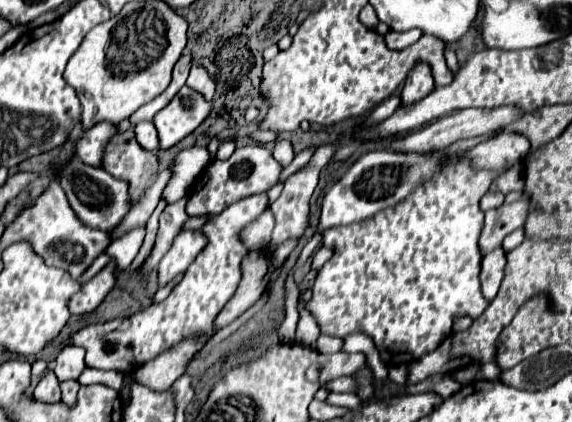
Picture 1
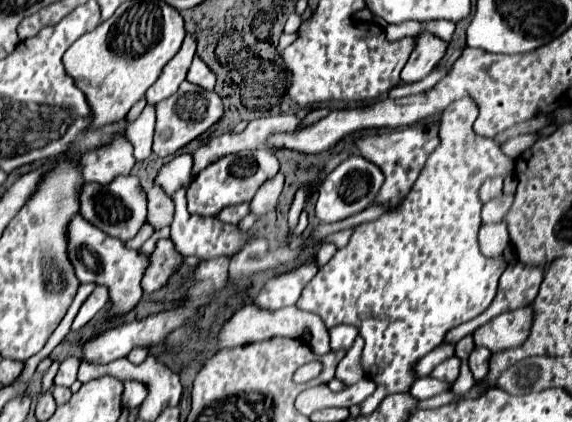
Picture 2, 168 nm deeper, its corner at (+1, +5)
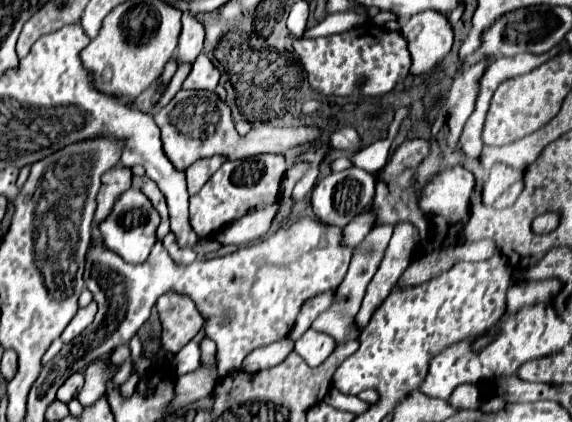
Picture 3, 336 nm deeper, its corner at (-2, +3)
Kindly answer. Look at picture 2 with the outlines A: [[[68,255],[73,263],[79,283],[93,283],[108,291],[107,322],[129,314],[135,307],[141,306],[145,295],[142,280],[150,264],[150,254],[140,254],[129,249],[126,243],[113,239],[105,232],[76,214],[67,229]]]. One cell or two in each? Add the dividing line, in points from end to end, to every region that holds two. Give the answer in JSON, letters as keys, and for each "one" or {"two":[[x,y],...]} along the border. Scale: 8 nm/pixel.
{"A":"one"}

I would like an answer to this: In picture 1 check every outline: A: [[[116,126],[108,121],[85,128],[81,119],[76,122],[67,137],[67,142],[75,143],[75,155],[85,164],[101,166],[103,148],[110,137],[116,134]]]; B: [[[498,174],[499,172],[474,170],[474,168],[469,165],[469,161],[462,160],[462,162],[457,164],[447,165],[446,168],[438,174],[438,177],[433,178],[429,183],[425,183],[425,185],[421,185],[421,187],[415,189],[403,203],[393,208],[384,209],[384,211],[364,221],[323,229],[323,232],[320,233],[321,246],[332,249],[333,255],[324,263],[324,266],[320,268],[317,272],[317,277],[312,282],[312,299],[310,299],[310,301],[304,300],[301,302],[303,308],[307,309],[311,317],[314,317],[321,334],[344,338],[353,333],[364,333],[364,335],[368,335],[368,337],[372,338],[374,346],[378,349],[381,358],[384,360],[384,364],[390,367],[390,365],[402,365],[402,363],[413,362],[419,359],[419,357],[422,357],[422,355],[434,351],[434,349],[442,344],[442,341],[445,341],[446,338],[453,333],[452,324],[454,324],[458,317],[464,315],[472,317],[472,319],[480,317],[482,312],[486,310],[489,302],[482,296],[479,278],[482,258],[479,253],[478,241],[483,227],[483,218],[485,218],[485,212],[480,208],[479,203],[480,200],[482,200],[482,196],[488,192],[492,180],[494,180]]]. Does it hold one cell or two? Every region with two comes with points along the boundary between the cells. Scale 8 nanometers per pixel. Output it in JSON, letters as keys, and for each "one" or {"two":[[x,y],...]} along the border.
{"A":"one","B":"one"}

